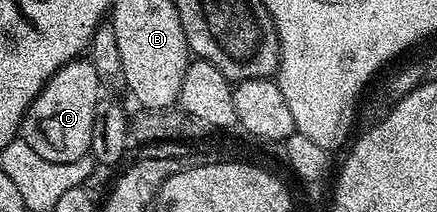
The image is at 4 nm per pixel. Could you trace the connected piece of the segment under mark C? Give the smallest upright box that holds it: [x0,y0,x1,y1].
[20,56,100,162]

